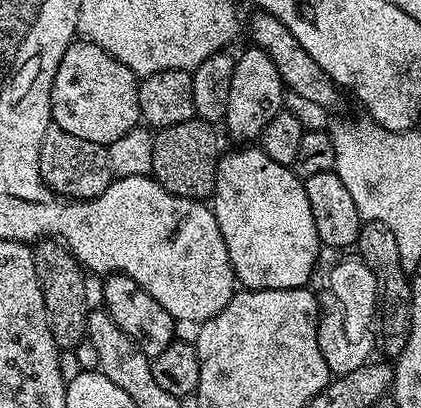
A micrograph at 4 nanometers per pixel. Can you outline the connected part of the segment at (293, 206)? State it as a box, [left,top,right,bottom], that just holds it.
[211,145,323,291]

